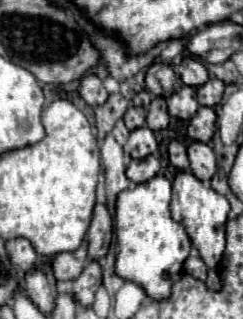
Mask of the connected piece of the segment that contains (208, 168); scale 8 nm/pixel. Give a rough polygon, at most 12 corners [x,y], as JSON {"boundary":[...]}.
{"boundary":[[194,141],[188,147],[190,171],[208,183],[216,173],[210,145]]}

